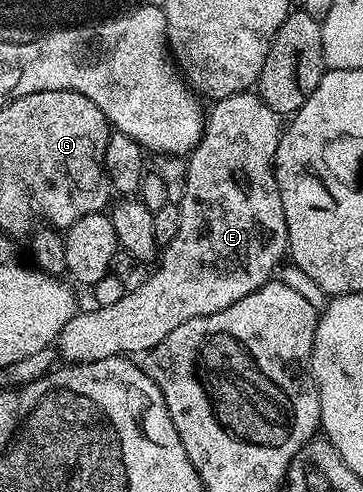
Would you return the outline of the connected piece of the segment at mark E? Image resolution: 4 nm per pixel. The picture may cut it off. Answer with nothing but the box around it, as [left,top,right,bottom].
[57,91,288,364]

